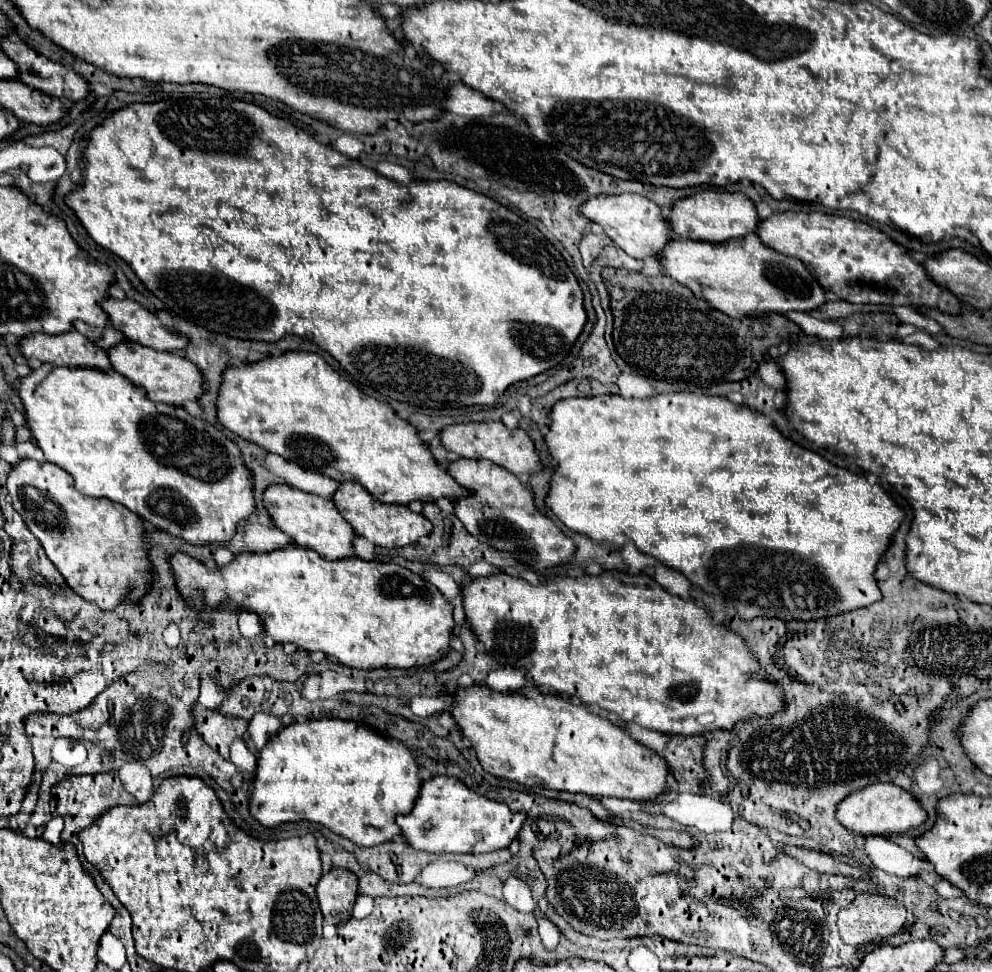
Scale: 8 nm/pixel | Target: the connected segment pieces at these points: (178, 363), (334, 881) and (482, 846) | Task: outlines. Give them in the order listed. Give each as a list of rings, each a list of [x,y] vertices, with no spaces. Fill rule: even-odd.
[[[120,341],[112,349],[108,349],[108,359],[116,373],[130,379],[134,387],[144,389],[146,395],[154,401],[168,405],[182,405],[184,401],[196,401],[202,393],[200,371],[196,369],[196,365],[192,365],[188,359],[182,359],[178,353],[162,353],[142,347],[138,343]]]
[[[330,869],[318,881],[316,895],[326,923],[342,925],[352,917],[358,893],[358,879],[352,871]]]
[[[436,775],[422,783],[420,795],[412,813],[398,815],[396,823],[402,829],[404,841],[418,851],[428,853],[488,853],[508,847],[526,819],[524,813],[512,813],[504,803],[490,801],[470,791],[462,781]],[[426,823],[432,827],[426,829]]]

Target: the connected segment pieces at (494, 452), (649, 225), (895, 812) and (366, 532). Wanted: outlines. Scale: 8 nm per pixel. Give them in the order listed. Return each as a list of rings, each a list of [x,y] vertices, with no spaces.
[[[482,421],[482,423],[460,423],[450,425],[440,431],[442,445],[466,459],[488,459],[516,477],[526,477],[530,471],[540,469],[538,455],[534,453],[534,443],[530,441],[528,433],[522,429],[506,429],[502,421]]]
[[[620,193],[620,195],[596,195],[592,199],[588,199],[588,203],[580,205],[580,213],[600,225],[604,229],[604,233],[628,255],[642,259],[642,257],[656,257],[668,243],[668,239],[672,239],[670,227],[660,211],[660,207],[656,203],[652,203],[650,199],[646,199],[644,195],[636,195],[636,193]]]
[[[872,783],[844,797],[836,807],[836,819],[846,829],[860,835],[892,835],[892,833],[904,833],[910,827],[922,825],[926,821],[926,811],[906,789],[894,783]]]
[[[340,483],[336,493],[332,495],[332,501],[340,511],[340,515],[344,517],[344,521],[352,525],[354,533],[358,537],[370,539],[378,547],[404,547],[416,543],[420,537],[432,531],[432,523],[422,515],[406,511],[404,505],[380,503],[372,495],[368,495],[368,491],[364,491],[364,487],[360,487],[358,483]]]

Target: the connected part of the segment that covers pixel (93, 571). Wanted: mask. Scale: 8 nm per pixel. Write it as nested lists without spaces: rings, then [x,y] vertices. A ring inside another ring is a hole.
[[[22,459],[10,469],[6,489],[12,507],[20,513],[34,537],[42,543],[48,559],[64,575],[66,583],[86,601],[98,605],[100,609],[114,609],[122,601],[136,603],[146,593],[146,587],[150,583],[150,563],[146,559],[148,545],[144,543],[144,529],[140,517],[136,517],[124,505],[110,499],[84,497],[84,493],[76,491],[72,475],[56,467],[54,463],[42,463],[34,459]]]

